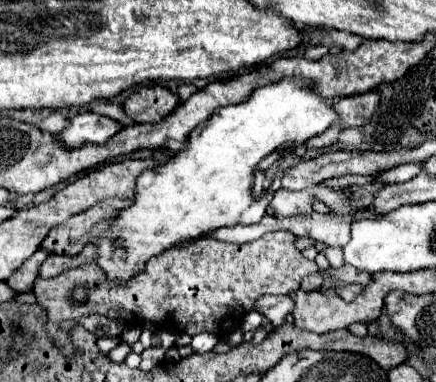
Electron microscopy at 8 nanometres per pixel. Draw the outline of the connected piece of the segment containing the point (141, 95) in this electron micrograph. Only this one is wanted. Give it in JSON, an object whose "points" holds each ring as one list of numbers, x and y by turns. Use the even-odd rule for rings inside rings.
{"points":[[143,86,131,94,123,110,135,122,159,122,179,106,179,96,163,86]]}

